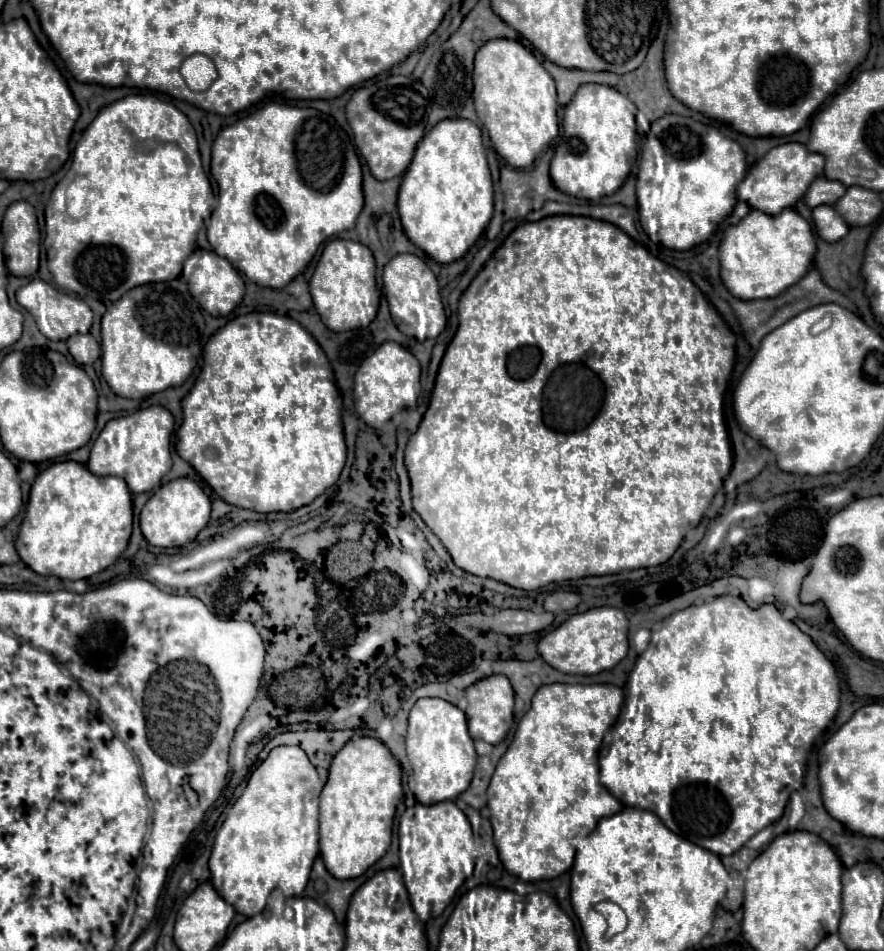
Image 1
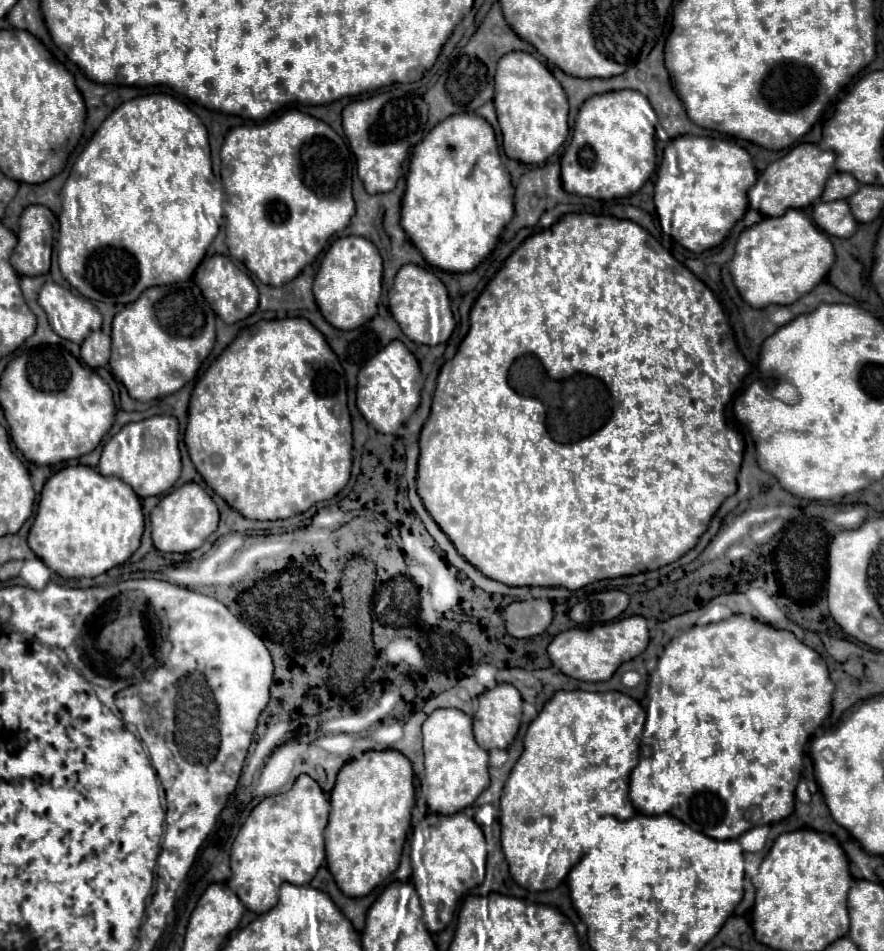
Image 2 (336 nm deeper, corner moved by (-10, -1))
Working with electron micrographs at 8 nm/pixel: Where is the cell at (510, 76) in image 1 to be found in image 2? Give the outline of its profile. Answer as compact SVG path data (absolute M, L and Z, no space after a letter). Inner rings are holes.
M508 52L498 60L494 106L504 138L504 152L524 164L542 164L568 136L568 100L560 82L528 52Z

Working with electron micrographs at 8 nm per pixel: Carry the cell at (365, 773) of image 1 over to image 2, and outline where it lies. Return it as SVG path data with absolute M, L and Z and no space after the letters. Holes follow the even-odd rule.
M368 750L360 758L342 766L336 786L330 792L330 822L326 826L326 860L338 888L352 898L366 896L372 888L384 882L400 862L402 846L410 826L410 812L414 806L414 772L410 760L398 750Z

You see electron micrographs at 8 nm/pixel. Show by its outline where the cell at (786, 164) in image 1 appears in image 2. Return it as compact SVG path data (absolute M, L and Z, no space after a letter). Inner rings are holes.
M798 144L784 158L772 162L758 182L748 192L750 208L758 210L764 216L780 216L790 208L806 208L820 200L824 184L832 172L834 154L822 152L816 144ZM826 158L826 160L824 160Z

